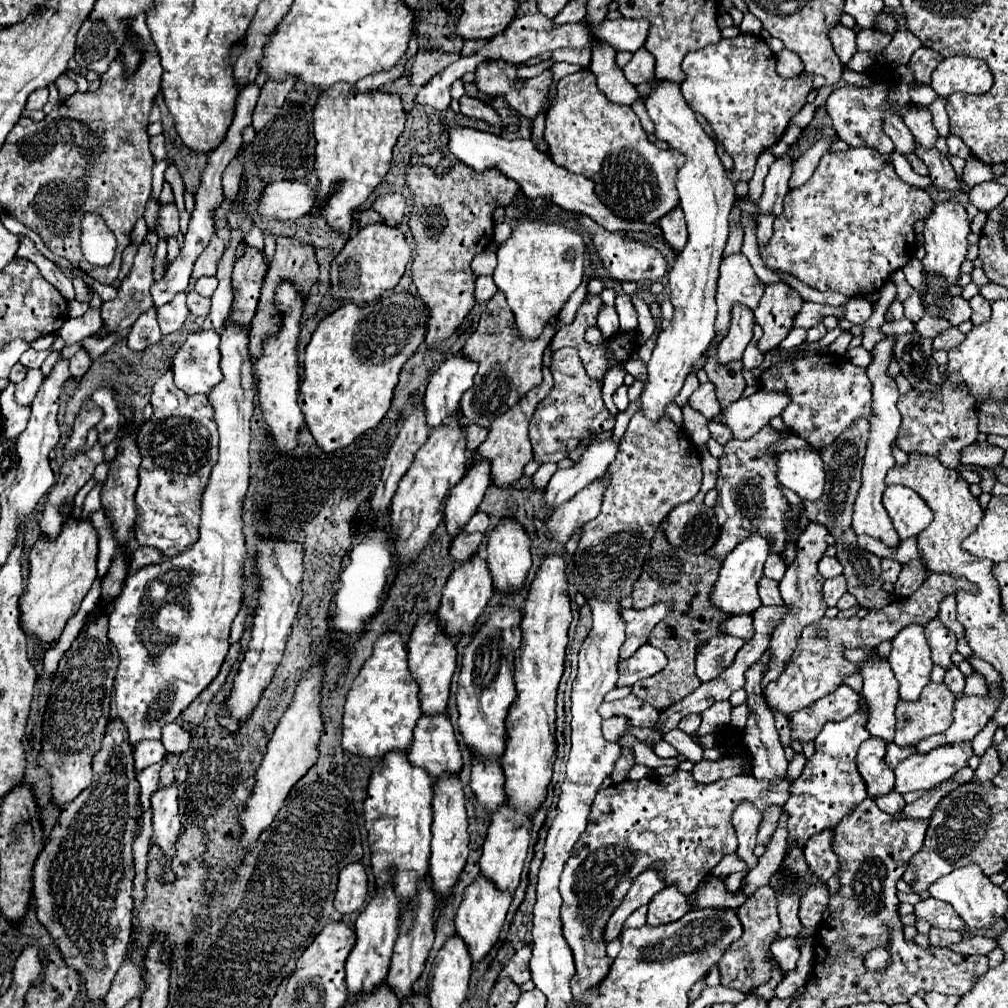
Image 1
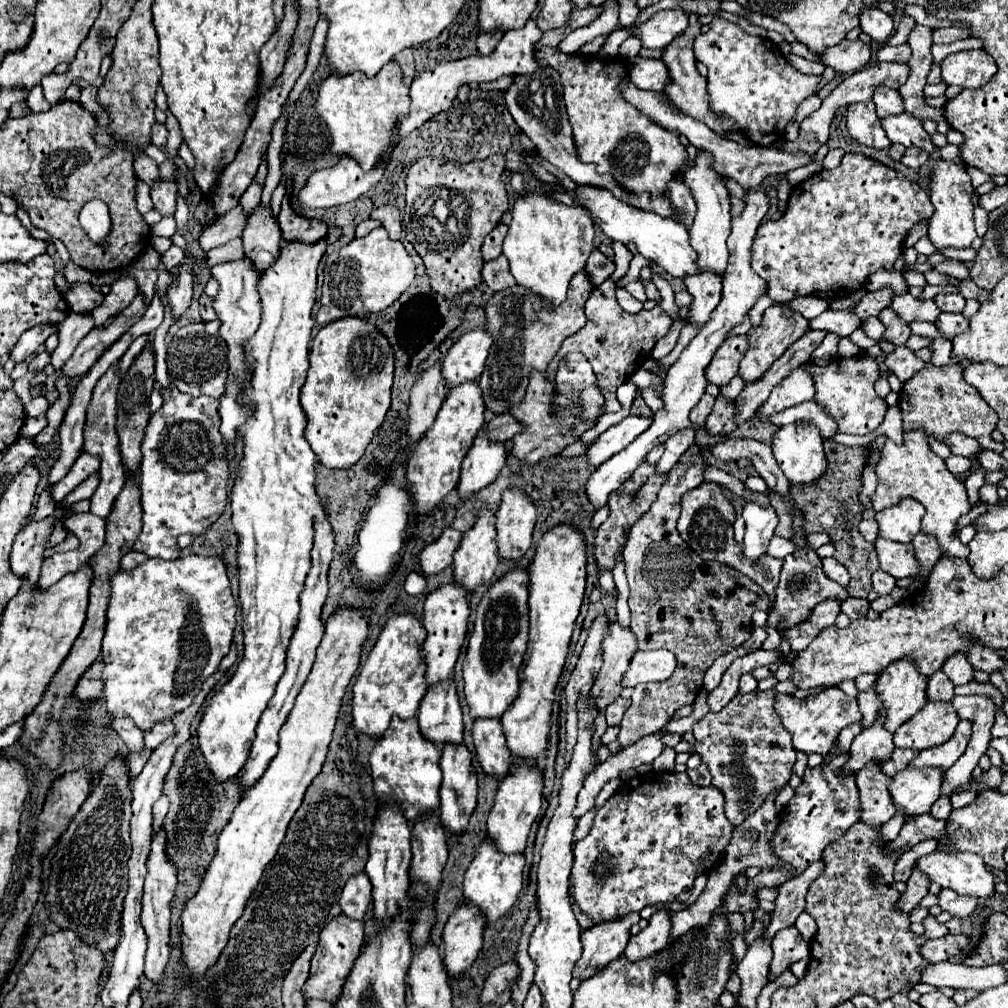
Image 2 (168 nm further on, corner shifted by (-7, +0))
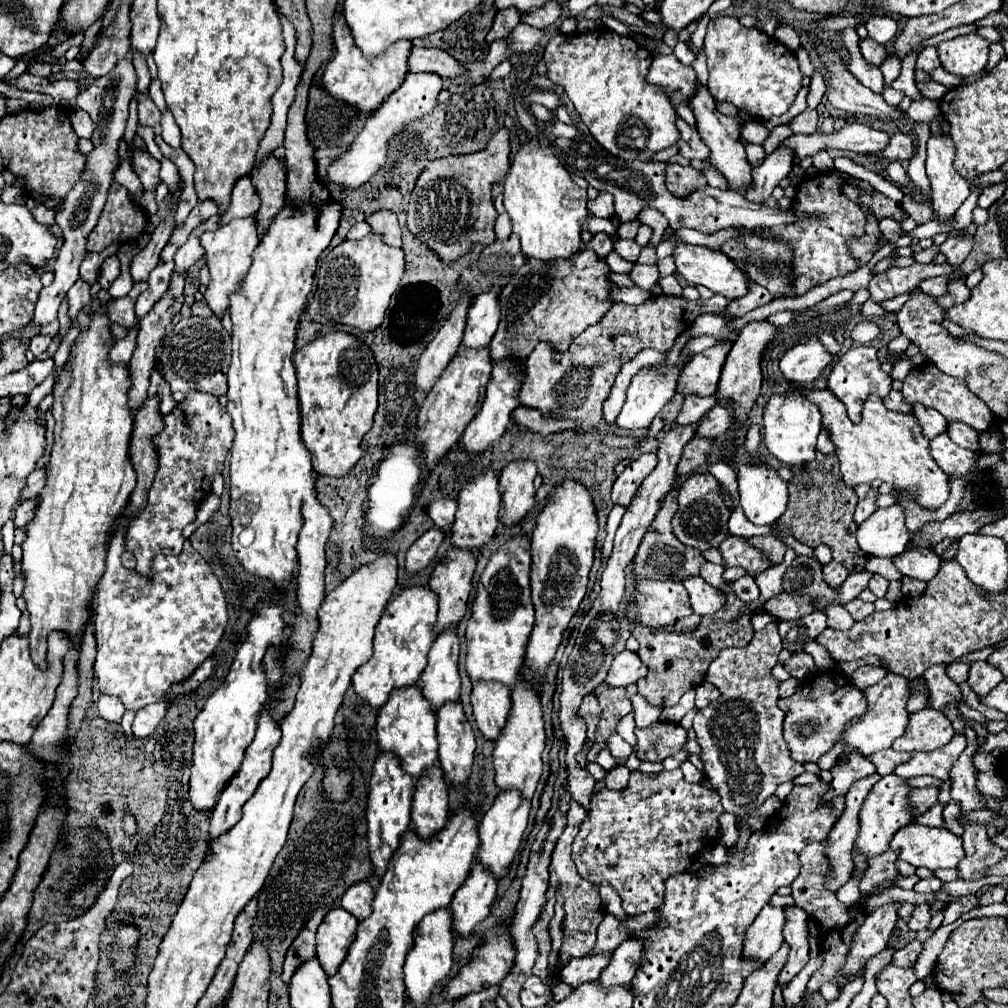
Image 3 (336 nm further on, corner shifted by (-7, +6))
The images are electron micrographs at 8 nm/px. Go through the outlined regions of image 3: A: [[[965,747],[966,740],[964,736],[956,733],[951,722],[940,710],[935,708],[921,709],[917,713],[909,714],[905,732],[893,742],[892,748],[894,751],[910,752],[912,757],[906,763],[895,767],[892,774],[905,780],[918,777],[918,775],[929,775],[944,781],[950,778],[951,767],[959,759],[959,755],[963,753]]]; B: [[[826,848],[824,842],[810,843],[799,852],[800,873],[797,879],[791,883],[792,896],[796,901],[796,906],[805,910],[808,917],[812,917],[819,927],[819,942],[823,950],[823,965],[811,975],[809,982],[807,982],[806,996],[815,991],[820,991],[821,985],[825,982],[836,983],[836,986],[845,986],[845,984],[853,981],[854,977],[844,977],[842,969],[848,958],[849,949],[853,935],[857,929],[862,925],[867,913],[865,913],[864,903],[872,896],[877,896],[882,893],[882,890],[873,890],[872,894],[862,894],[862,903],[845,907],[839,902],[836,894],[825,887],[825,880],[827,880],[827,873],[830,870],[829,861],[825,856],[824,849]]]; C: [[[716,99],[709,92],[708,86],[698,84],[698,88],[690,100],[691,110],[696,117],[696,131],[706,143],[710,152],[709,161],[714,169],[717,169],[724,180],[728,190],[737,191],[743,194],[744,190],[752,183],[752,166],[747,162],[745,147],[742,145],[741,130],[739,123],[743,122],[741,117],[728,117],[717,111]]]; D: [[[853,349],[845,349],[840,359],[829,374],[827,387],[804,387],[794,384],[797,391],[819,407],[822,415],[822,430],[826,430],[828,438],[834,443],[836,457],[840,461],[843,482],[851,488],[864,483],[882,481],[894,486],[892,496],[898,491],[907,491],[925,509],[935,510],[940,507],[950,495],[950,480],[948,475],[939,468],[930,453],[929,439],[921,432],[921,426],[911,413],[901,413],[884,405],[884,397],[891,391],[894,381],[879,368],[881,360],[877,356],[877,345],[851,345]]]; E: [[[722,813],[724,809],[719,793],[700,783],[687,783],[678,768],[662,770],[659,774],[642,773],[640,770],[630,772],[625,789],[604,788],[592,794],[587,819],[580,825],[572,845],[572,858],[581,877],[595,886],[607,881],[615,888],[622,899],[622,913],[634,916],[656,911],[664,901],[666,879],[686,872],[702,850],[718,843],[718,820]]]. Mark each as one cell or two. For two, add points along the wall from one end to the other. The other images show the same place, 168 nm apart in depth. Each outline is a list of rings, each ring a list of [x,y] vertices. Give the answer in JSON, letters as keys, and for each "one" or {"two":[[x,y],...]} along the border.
{"A":{"two":[[956,733],[939,748],[915,751],[912,754]]},"B":"one","C":"one","D":{"two":[[827,386],[855,422],[860,419],[862,403],[872,393],[878,394],[883,398]]},"E":"one"}

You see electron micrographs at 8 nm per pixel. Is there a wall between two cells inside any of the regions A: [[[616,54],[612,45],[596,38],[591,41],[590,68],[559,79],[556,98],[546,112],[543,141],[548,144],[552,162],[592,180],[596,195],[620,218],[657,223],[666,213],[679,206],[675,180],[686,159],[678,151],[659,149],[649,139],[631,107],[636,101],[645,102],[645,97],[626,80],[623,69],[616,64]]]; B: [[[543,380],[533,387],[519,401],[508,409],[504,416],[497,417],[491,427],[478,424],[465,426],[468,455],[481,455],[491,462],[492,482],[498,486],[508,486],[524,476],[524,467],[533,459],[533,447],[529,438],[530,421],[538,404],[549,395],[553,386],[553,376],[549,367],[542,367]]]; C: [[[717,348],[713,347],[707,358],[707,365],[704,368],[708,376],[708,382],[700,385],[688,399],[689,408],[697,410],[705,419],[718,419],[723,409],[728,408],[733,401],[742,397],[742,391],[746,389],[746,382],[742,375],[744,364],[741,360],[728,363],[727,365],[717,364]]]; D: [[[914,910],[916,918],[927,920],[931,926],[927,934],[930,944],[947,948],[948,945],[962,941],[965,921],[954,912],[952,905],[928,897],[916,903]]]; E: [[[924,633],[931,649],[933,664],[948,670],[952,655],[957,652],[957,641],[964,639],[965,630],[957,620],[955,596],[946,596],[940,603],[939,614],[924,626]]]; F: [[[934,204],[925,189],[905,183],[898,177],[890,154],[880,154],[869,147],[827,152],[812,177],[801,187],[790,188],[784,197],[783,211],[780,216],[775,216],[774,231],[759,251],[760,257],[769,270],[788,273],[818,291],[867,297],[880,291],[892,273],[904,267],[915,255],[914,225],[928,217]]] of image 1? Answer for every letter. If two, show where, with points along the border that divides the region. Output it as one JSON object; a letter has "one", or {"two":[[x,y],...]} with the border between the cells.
{"A":{"two":[[590,68],[601,92],[612,102],[630,107]]},"B":{"two":[[489,427],[487,436],[473,454]]},"C":{"two":[[708,382],[712,385],[721,411]]},"D":{"two":[[931,927],[938,926],[940,928],[961,931]]},"E":{"two":[[938,616],[940,623],[957,640]]},"F":"one"}

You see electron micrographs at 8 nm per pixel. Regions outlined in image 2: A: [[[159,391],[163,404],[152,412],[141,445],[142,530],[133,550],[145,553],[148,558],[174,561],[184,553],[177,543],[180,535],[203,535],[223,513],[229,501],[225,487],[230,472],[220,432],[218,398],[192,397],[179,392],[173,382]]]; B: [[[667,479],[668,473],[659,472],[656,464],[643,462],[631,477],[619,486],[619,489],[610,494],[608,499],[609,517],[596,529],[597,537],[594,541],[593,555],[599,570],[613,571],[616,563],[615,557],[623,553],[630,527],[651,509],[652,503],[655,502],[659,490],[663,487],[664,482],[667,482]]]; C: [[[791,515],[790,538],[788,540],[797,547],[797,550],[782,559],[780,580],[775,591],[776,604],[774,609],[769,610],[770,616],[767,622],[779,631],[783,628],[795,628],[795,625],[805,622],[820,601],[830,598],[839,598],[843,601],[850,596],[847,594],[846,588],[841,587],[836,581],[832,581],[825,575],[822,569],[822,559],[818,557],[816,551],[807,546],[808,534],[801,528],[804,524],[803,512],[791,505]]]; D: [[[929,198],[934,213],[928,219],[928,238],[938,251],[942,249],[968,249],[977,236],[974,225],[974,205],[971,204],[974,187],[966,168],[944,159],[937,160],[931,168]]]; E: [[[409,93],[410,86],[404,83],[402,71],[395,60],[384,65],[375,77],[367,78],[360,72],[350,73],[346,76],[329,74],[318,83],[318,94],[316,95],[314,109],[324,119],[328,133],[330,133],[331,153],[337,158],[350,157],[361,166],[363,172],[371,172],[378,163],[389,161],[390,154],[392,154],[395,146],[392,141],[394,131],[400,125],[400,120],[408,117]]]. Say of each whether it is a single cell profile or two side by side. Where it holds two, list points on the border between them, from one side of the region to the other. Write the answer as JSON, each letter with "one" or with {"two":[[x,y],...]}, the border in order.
{"A":"one","B":"one","C":"one","D":"one","E":"one"}

